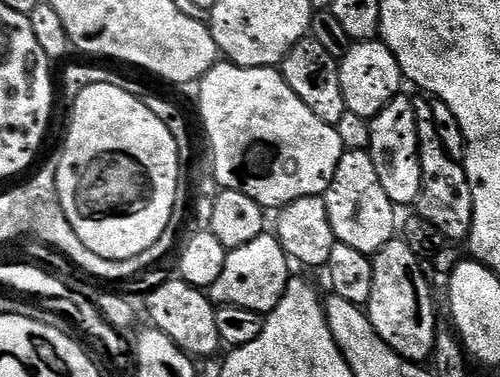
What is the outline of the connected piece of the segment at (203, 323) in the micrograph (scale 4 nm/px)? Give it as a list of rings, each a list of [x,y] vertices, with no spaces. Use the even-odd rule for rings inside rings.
[[[173,278],[165,284],[160,284],[148,296],[148,316],[151,323],[176,343],[183,352],[187,352],[193,358],[199,356],[212,356],[222,348],[220,335],[218,334],[218,322],[216,321],[217,305],[213,304],[207,291],[190,286],[185,280]]]

